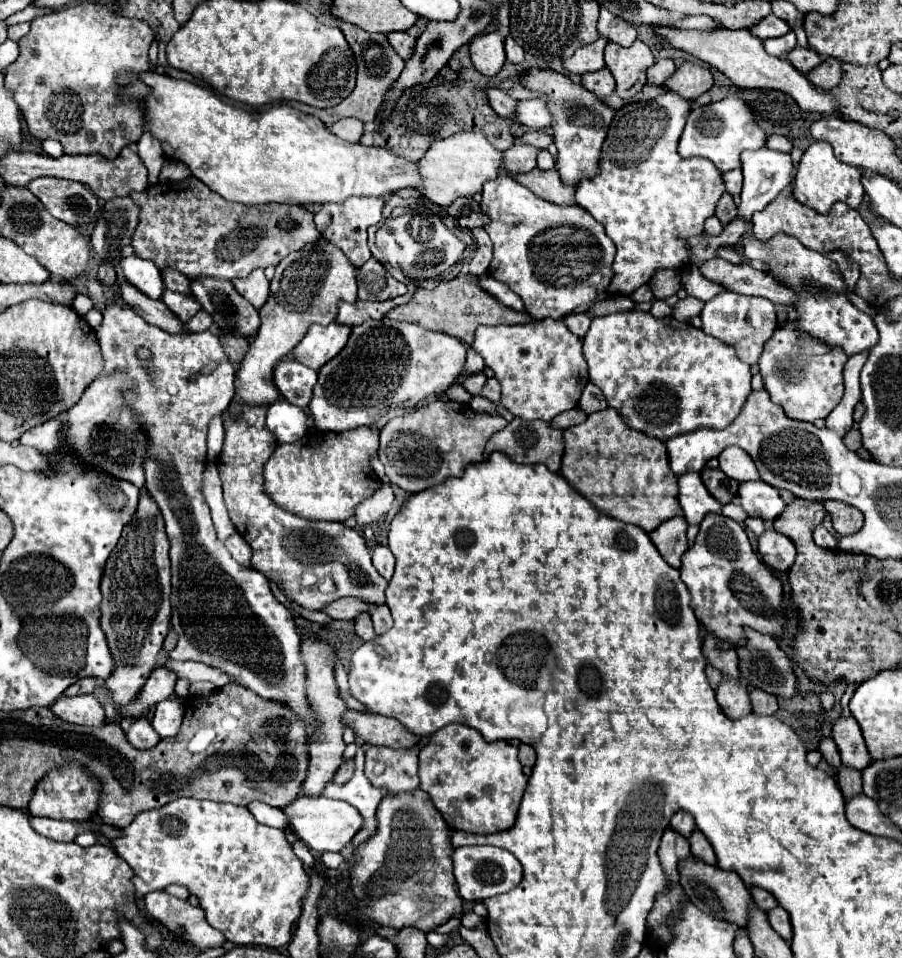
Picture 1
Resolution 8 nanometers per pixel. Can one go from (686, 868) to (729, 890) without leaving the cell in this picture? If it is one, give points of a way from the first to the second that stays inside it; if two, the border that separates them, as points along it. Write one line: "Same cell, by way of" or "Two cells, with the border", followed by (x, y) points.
Same cell, by way of (708, 880)

